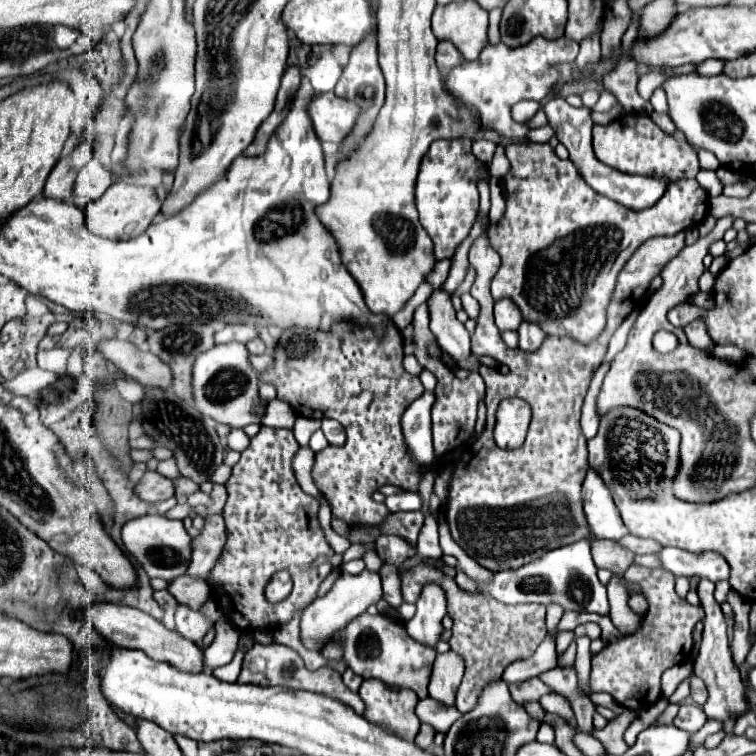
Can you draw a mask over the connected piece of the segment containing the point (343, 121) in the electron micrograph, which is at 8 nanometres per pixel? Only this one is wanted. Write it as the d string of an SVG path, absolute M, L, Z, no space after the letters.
M326 92L314 96L308 114L322 142L340 144L352 132L360 116L360 106L336 96L334 92Z

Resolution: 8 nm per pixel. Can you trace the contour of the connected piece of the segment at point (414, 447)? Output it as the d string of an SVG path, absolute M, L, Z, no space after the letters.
M424 392L406 408L400 420L406 450L422 466L426 464L426 460L436 460L434 450L432 450L432 432L430 432L432 402L434 402L434 394Z

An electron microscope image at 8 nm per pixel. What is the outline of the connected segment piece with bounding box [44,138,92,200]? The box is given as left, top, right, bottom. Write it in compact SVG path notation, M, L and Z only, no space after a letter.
M82 138L80 144L66 158L62 158L50 172L46 186L44 186L44 196L68 200L78 172L84 168L84 164L90 158L92 158L92 144L86 138Z

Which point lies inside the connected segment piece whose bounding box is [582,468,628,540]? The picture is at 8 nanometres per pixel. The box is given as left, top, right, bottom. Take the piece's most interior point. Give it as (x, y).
(604, 520)

